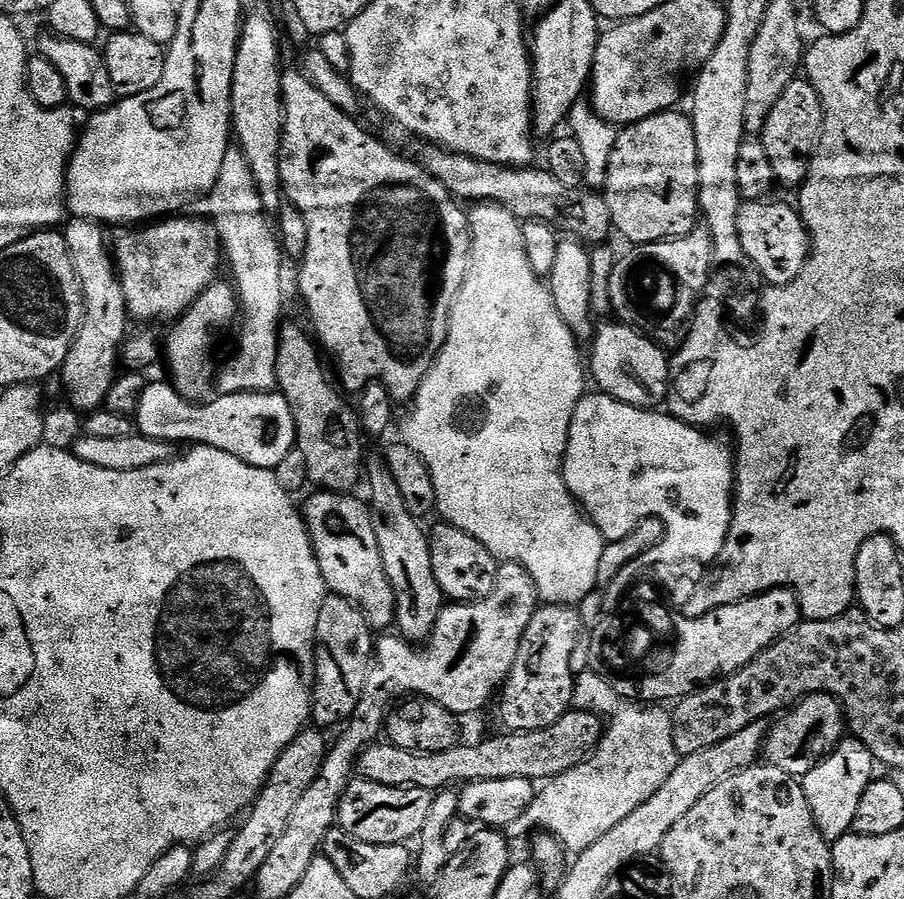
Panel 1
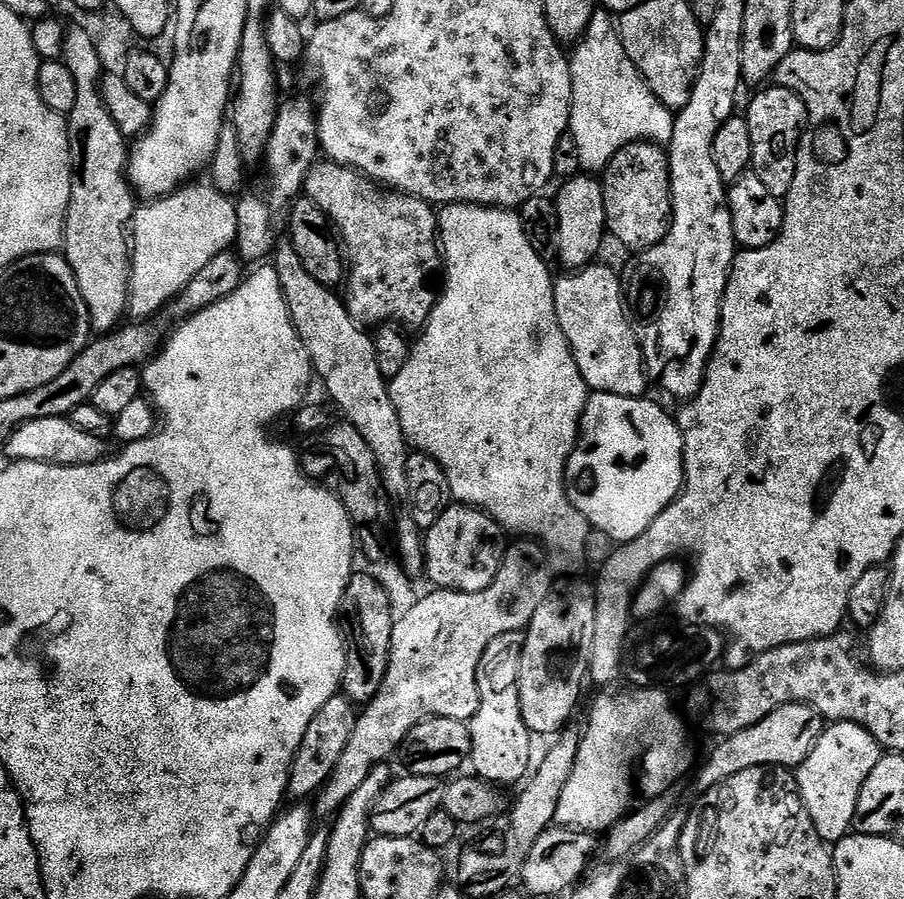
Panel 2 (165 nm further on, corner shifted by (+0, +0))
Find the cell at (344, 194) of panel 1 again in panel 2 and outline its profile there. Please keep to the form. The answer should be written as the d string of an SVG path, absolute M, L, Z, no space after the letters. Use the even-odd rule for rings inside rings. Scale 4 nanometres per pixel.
M317 162L308 171L304 192L307 199L313 200L328 215L342 241L346 253L346 303L356 323L361 326L384 326L395 322L405 329L423 329L442 291L444 262L438 239L437 209L404 192L385 191L361 172L331 162Z

